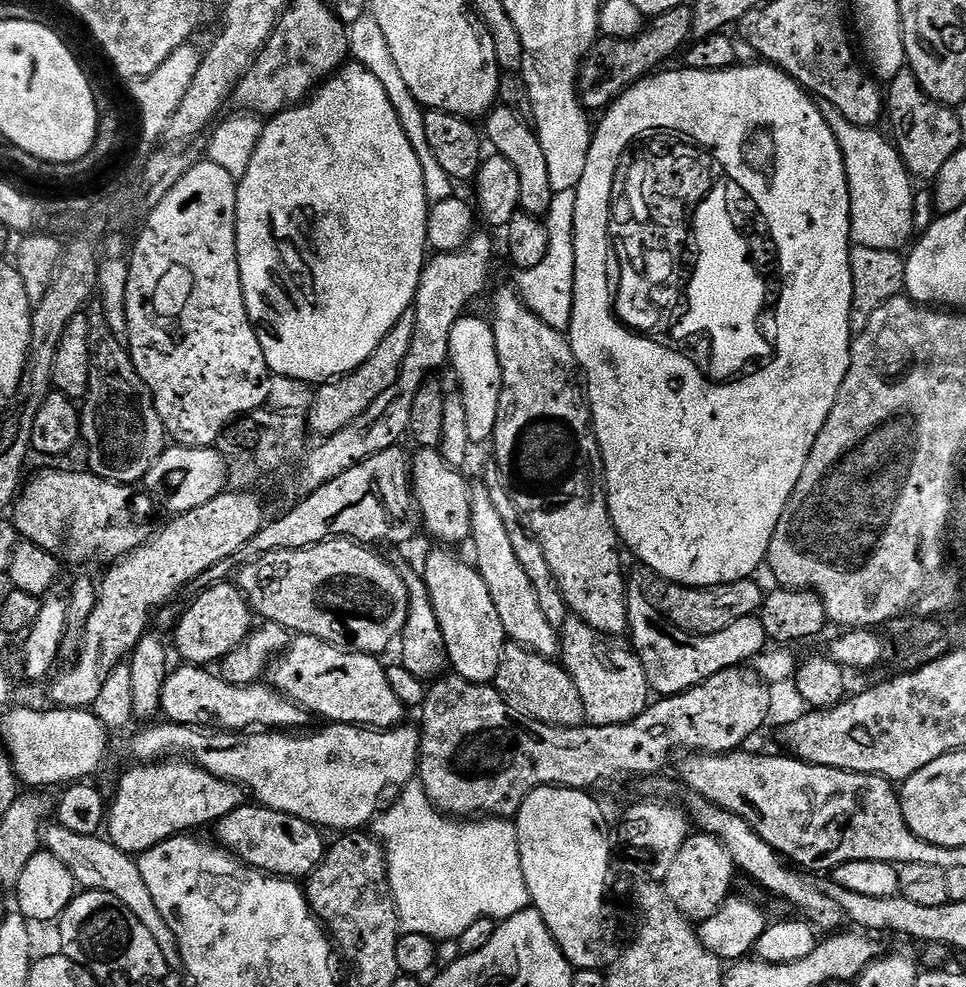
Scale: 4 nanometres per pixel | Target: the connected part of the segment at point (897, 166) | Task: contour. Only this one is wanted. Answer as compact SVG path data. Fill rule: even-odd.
M819 101L820 112L834 132L846 166L851 202L851 236L854 246L897 251L913 235L914 187L894 144L876 128L852 124L830 102ZM912 183L912 184L911 184Z

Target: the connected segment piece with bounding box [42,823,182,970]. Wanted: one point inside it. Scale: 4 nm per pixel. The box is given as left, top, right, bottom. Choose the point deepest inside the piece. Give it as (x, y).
(97, 865)

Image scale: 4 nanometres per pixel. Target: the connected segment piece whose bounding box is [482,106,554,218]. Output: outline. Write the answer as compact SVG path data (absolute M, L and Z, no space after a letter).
M497 106L483 121L482 132L487 143L489 145L492 143L496 147L493 149L498 155L506 158L510 166L514 166L514 171L518 174L521 209L532 216L547 217L554 203L554 193L550 186L550 173L546 167L546 154L542 154L542 146L536 137L535 127L518 114L514 114L514 110Z

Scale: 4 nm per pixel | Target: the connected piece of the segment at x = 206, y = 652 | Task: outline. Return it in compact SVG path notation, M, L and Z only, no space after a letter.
M235 583L213 584L197 593L196 601L184 613L180 612L175 621L176 652L185 665L212 666L243 644L252 633L254 613Z

